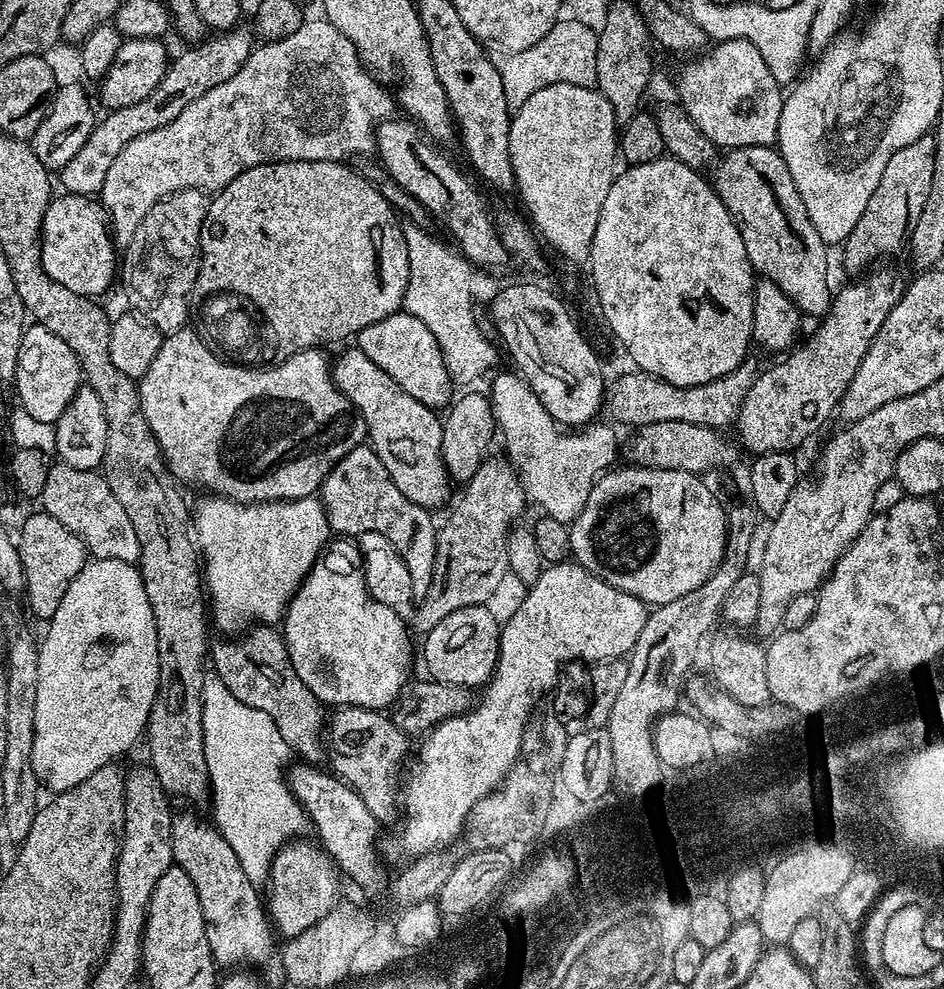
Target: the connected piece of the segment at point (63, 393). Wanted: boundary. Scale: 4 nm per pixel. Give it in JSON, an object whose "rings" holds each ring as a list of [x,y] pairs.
{"rings":[[[33,323],[25,327],[21,350],[18,351],[15,386],[20,395],[19,407],[24,408],[26,414],[38,418],[38,422],[55,425],[82,386],[80,363],[74,350],[70,350],[70,346],[62,342],[62,338],[58,338],[41,324]]]}

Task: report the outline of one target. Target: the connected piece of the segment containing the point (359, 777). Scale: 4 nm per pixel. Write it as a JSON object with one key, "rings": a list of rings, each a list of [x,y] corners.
{"rings":[[[340,706],[331,713],[326,724],[326,756],[332,759],[331,769],[349,784],[370,806],[377,822],[396,812],[396,792],[392,787],[400,776],[400,767],[408,756],[409,733],[396,725],[391,715],[371,708]]]}

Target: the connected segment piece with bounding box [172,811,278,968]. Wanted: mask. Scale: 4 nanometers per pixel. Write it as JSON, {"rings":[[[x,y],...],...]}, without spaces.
{"rings":[[[177,811],[172,818],[172,858],[175,867],[186,870],[190,874],[190,882],[194,882],[194,890],[198,890],[198,902],[202,902],[202,918],[206,926],[206,942],[210,942],[212,957],[217,965],[232,964],[228,966],[244,966],[240,964],[253,964],[256,968],[268,968],[272,959],[277,959],[278,944],[270,925],[270,916],[266,911],[265,901],[260,900],[257,885],[242,870],[242,862],[238,862],[238,854],[230,850],[230,842],[221,834],[219,828],[199,824],[188,812]]]}

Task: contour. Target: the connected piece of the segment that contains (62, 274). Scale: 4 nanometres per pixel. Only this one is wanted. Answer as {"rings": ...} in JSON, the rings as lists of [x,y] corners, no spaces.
{"rings":[[[57,195],[44,215],[40,257],[46,274],[54,282],[79,296],[100,298],[111,286],[116,272],[118,276],[118,248],[103,203],[90,196]]]}

